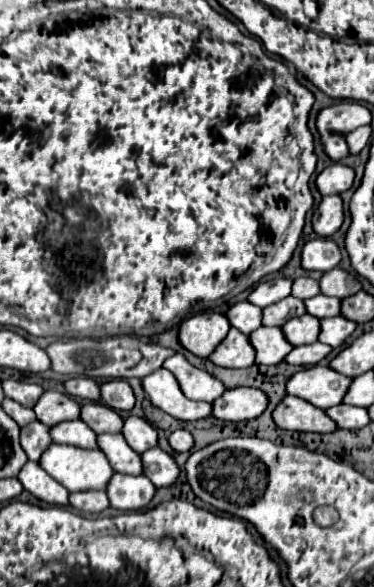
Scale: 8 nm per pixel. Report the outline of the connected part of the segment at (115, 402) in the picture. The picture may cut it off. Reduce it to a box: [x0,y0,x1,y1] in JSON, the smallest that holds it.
[102,379,136,411]

